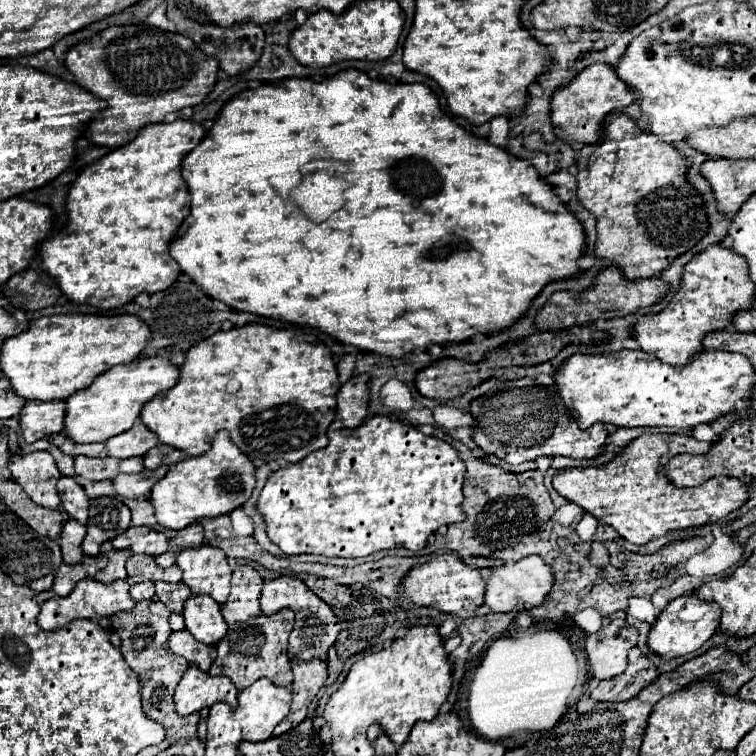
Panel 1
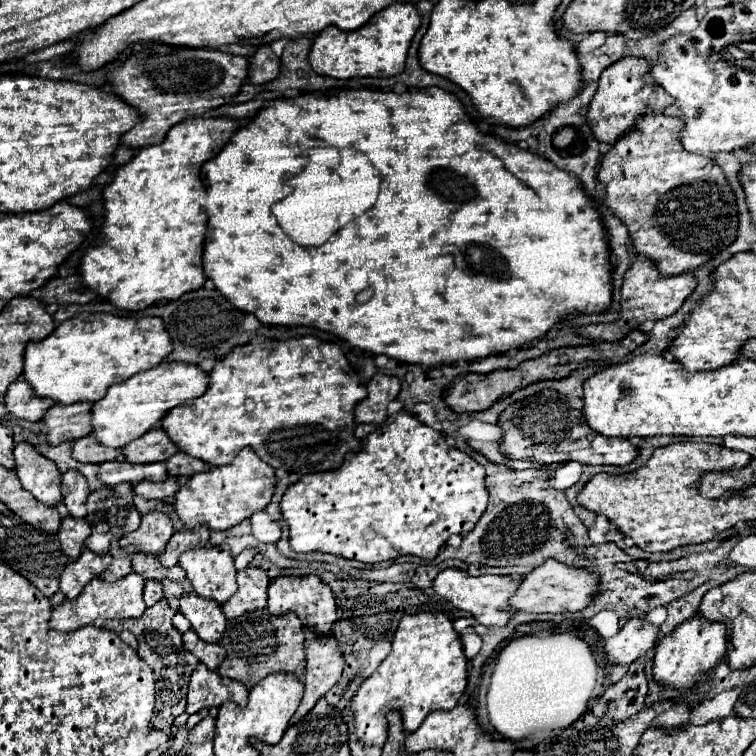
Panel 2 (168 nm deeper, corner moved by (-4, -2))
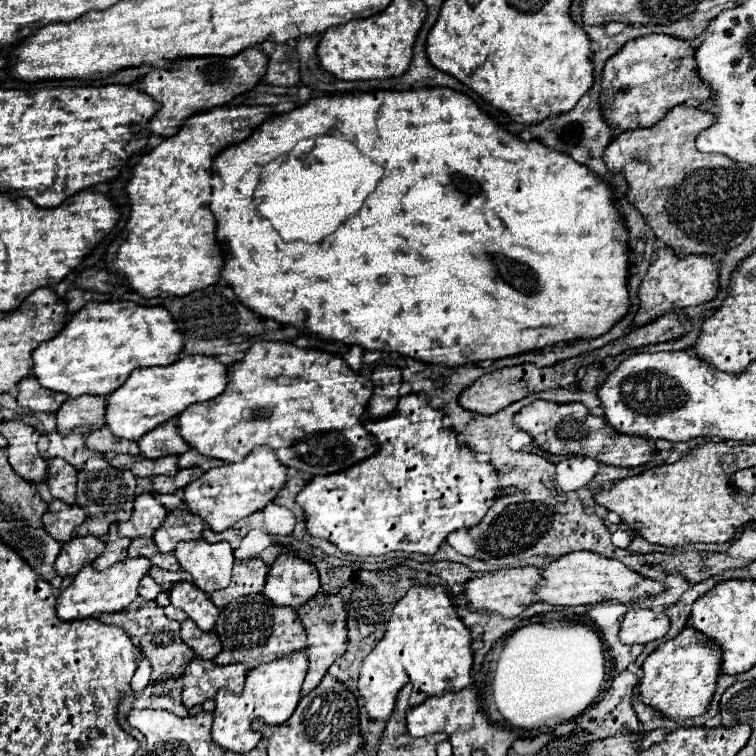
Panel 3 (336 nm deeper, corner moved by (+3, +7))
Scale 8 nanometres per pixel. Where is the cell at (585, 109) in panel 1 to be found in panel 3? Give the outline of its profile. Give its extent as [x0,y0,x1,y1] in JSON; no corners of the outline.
[603,35,711,131]

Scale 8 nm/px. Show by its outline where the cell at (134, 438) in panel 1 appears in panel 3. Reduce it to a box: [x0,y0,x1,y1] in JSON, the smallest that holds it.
[137,419,191,459]

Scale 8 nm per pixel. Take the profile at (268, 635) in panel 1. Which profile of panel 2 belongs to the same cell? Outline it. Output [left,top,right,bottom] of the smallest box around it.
[218,610,306,688]

